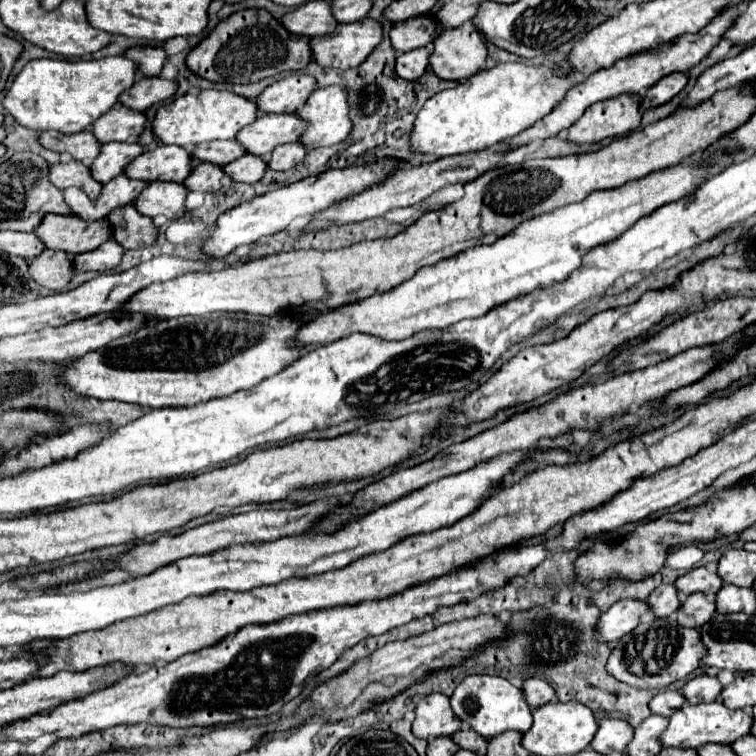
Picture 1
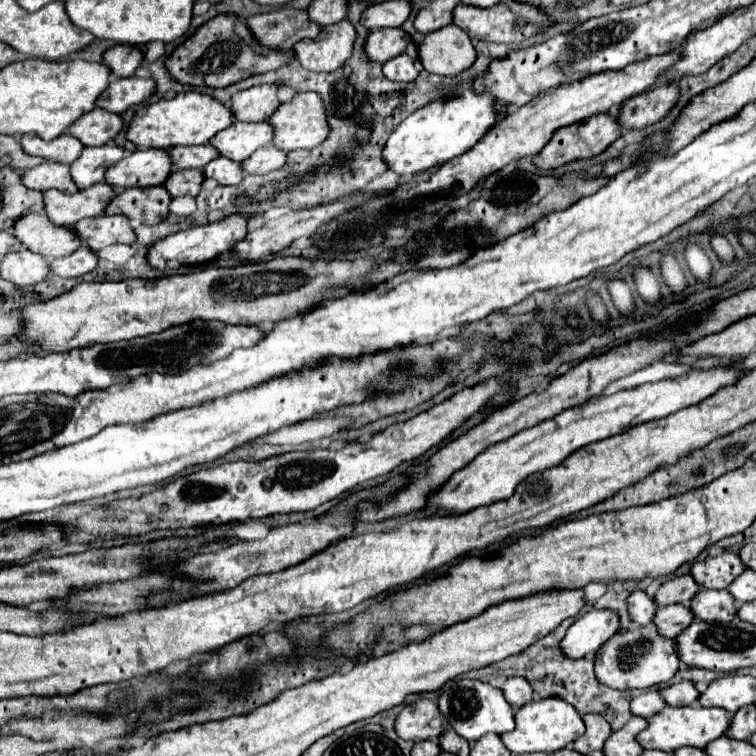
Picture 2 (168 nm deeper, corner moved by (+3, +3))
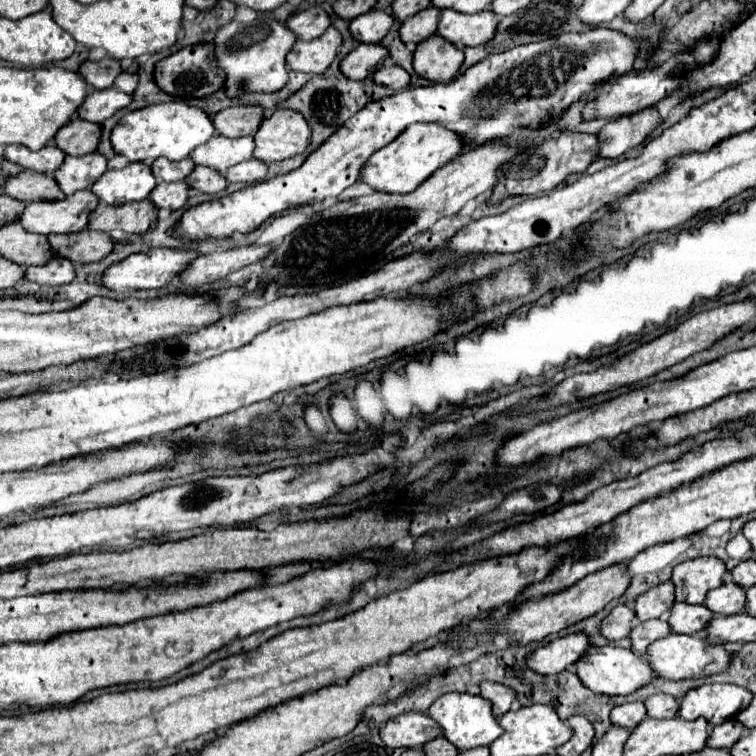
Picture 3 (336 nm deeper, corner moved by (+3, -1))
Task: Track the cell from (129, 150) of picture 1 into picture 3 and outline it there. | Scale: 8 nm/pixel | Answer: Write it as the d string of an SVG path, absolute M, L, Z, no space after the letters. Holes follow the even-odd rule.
M98 152L80 158L66 156L60 168L54 172L54 180L64 194L74 194L76 190L90 190L92 182L106 172L106 158Z

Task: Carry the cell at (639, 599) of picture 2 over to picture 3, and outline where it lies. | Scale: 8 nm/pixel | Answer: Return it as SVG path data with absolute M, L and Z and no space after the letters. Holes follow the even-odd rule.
M618 604L602 622L600 622L600 634L608 640L620 640L628 636L628 630L632 630L632 610L624 604Z

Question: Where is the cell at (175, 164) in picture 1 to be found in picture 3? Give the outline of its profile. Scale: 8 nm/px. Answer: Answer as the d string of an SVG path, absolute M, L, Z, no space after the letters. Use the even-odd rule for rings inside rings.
M136 162L128 164L122 170L108 170L104 172L90 192L108 206L122 206L128 202L140 202L146 200L152 188L156 186L156 180L152 178L152 172L146 164Z

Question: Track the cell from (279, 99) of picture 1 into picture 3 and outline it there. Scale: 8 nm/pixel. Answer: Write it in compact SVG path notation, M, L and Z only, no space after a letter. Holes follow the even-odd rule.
M230 106L214 114L212 124L220 136L226 138L240 138L252 136L262 122L262 108L260 106Z

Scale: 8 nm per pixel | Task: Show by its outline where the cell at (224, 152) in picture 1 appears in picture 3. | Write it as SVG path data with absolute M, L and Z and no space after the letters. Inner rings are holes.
M158 158L150 164L150 170L158 182L180 182L194 170L194 162L190 158L184 158L184 162L168 162L166 158Z

